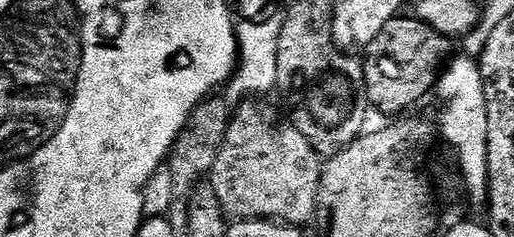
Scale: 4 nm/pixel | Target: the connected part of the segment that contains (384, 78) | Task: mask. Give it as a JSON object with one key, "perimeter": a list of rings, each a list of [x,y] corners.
{"perimeter":[[[418,17],[390,19],[373,37],[365,49],[363,72],[367,82],[367,101],[387,117],[399,117],[419,103],[427,94],[436,90],[439,76],[452,54],[452,40],[433,29]]]}

